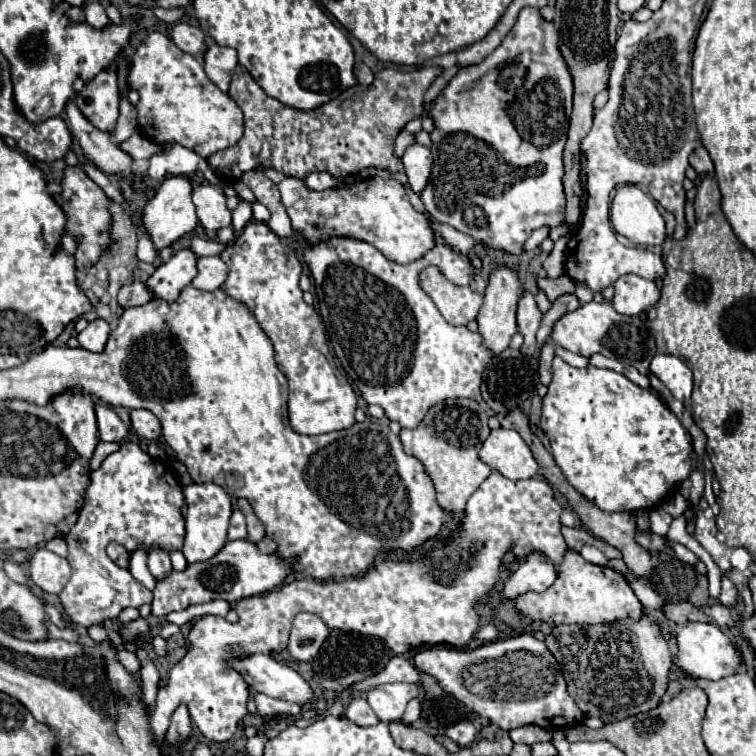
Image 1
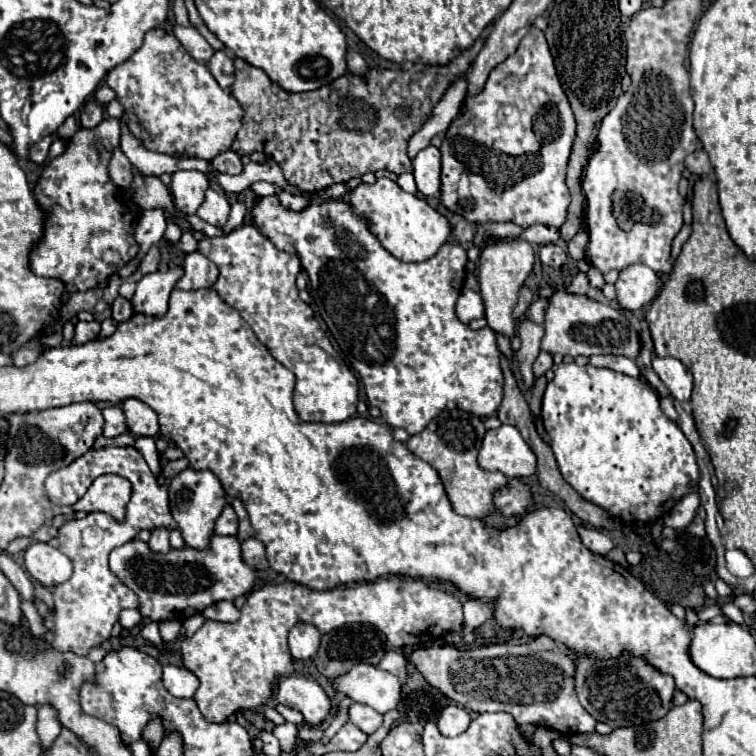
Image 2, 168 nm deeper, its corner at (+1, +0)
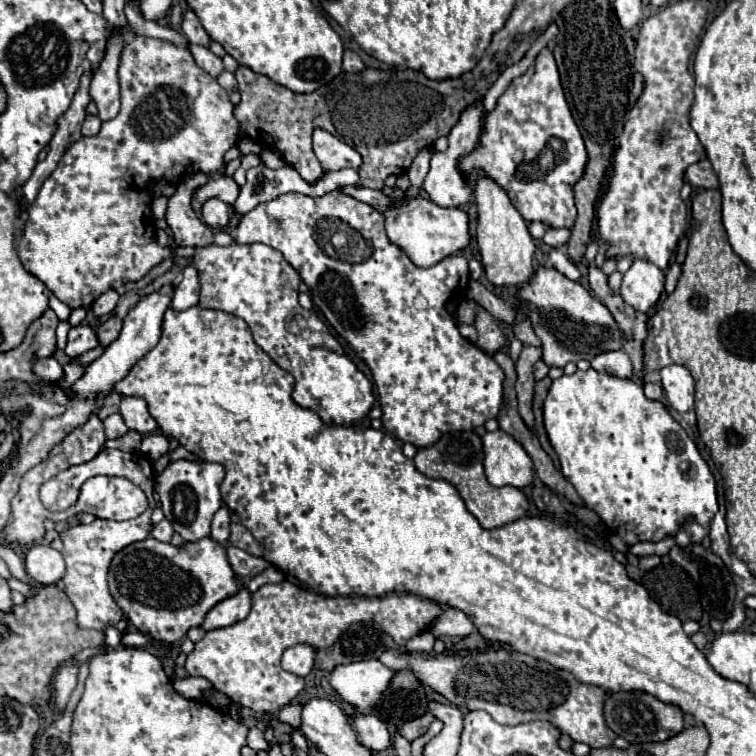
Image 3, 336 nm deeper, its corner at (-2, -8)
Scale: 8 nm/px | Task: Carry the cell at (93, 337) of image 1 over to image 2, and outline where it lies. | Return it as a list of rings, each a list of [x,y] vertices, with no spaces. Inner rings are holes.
[[[93,320],[93,322],[79,322],[75,326],[75,338],[73,338],[73,342],[75,344],[85,344],[89,340],[95,340],[99,336],[99,330],[101,330],[101,326],[99,326],[97,320]]]

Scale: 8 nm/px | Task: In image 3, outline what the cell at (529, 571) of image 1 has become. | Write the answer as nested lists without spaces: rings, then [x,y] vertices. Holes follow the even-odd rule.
[[[446,608],[442,612],[442,616],[438,616],[438,620],[434,620],[430,630],[436,638],[440,638],[440,636],[468,636],[474,632],[474,624],[464,612],[456,610],[456,608]]]

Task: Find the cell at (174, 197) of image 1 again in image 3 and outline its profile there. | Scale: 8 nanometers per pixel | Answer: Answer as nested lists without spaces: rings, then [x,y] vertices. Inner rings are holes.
[[[220,174],[220,176],[216,176],[216,180],[208,180],[206,186],[202,186],[202,188],[196,190],[192,206],[200,214],[202,202],[206,202],[208,198],[220,198],[226,204],[234,204],[234,200],[238,198],[238,194],[240,194],[240,186],[236,184],[236,180],[232,176]]]

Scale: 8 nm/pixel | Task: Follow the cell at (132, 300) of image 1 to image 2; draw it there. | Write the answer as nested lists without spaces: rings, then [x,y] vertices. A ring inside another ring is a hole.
[[[117,296],[117,298],[115,298],[111,310],[113,310],[113,316],[111,316],[111,318],[113,318],[115,322],[125,322],[125,320],[129,320],[129,318],[133,316],[133,312],[135,312],[131,300],[127,300],[127,298],[123,298],[123,296]]]

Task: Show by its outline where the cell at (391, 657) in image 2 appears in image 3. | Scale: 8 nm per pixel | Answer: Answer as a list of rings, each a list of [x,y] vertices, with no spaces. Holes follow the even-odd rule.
[[[386,650],[382,654],[380,662],[386,664],[394,672],[398,672],[402,668],[410,670],[422,684],[432,686],[436,692],[446,696],[458,708],[486,710],[498,724],[516,726],[516,724],[522,724],[522,722],[546,720],[546,722],[552,722],[554,726],[558,726],[562,734],[568,734],[576,742],[584,742],[590,748],[610,746],[612,740],[614,740],[610,736],[610,728],[608,728],[608,724],[602,716],[602,704],[606,702],[608,692],[598,688],[598,686],[582,684],[570,672],[558,670],[558,668],[550,666],[548,662],[536,660],[532,656],[526,656],[526,654],[520,654],[520,652],[506,652],[506,650],[470,652],[470,654],[464,654],[464,656],[462,654],[446,654],[446,652],[444,654],[422,654],[422,652],[408,654],[408,652],[400,652],[400,650]]]

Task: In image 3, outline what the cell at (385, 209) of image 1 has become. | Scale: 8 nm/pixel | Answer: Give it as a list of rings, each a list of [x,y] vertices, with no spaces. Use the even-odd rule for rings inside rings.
[[[422,196],[410,200],[404,198],[390,206],[386,212],[386,232],[390,240],[398,244],[420,268],[434,266],[442,258],[452,256],[470,244],[468,214],[460,208],[442,208]]]

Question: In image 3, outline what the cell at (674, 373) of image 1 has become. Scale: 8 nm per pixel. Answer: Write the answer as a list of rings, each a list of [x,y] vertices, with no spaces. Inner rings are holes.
[[[670,364],[660,370],[660,384],[664,388],[668,404],[676,412],[688,412],[694,408],[694,380],[690,372],[680,364]]]

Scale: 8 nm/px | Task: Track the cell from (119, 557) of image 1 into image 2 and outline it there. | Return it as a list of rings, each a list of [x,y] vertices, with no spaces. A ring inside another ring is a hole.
[[[211,536],[207,550],[169,550],[167,554],[155,554],[145,542],[131,540],[117,546],[109,556],[109,568],[121,578],[137,596],[139,612],[149,620],[179,620],[183,622],[191,614],[203,612],[207,606],[221,600],[235,600],[253,590],[257,572],[243,560],[239,552],[241,544],[235,536]]]

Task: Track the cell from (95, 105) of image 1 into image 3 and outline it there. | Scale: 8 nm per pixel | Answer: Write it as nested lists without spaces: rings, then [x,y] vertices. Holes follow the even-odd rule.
[[[86,116],[82,124],[82,136],[96,136],[100,132],[100,118],[98,116]]]

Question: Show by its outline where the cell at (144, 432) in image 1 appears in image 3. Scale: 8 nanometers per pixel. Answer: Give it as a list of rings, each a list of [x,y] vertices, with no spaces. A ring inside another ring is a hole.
[[[122,396],[120,402],[120,414],[130,430],[136,430],[140,434],[152,434],[156,432],[156,420],[148,412],[148,404],[142,398],[136,396]]]

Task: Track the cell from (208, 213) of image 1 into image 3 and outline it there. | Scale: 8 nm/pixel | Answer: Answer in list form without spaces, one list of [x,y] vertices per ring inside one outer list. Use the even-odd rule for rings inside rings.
[[[210,198],[202,204],[202,218],[212,230],[220,230],[230,220],[230,206],[218,198]]]

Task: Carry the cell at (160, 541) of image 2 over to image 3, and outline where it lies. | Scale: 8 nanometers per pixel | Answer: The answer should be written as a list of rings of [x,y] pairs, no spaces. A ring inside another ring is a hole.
[[[162,520],[162,522],[154,524],[154,528],[152,528],[152,536],[160,542],[170,542],[172,534],[174,534],[174,530],[172,530],[172,524],[168,520]]]

